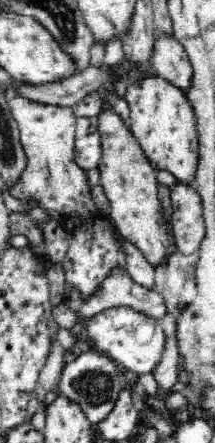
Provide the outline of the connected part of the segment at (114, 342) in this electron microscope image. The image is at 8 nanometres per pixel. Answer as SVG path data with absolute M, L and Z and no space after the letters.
M127 305L108 308L84 323L87 341L93 341L95 348L113 357L117 363L135 374L151 374L162 362L166 349L167 335L157 319L145 316Z

